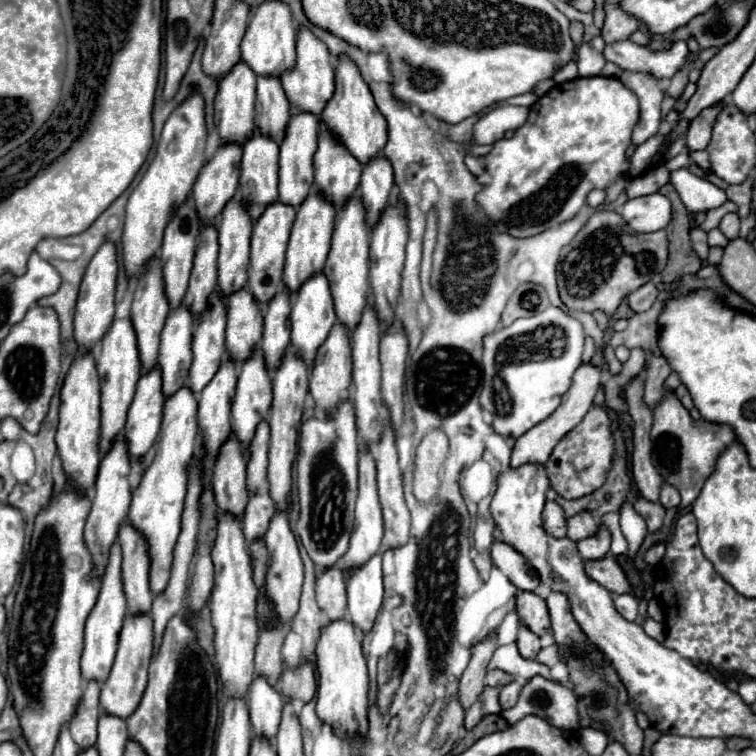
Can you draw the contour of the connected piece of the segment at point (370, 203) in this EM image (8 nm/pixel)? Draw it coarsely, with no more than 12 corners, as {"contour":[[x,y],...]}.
{"contour":[[385,156],[363,166],[359,196],[373,226],[389,202],[393,166]]}

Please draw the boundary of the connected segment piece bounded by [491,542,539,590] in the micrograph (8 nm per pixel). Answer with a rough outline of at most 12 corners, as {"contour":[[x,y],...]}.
{"contour":[[509,544],[491,546],[493,564],[519,588],[535,590],[539,574]]}

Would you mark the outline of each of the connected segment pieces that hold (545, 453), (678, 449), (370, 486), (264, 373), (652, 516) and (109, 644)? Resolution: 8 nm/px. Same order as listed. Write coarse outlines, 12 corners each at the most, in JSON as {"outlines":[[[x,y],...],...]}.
{"outlines":[[[581,364],[559,408],[521,438],[511,468],[547,464],[589,412],[601,370]],[[673,392],[653,410],[651,460],[689,508],[735,442]],[[359,446],[355,528],[343,570],[379,552],[383,514],[371,450]],[[259,348],[241,362],[233,432],[247,440],[271,406],[271,376]],[[639,498],[635,510],[645,512],[647,530],[653,534],[663,526],[665,508]],[[121,546],[85,622],[81,676],[107,680],[127,614]]]}

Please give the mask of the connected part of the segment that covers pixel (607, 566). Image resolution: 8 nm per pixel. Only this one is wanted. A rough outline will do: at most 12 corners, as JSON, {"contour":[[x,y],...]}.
{"contour":[[613,556],[587,560],[589,578],[613,594],[633,592]]}

